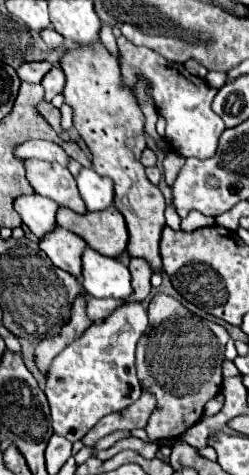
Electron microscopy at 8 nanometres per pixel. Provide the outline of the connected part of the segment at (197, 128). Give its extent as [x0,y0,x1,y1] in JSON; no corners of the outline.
[118,37,224,159]

